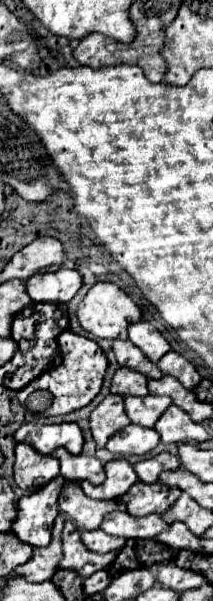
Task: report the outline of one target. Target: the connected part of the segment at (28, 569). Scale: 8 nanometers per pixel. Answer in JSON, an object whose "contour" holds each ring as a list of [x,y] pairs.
{"contour":[[[58,515],[52,529],[52,541],[48,547],[34,547],[34,555],[26,565],[20,565],[16,569],[16,575],[26,577],[28,581],[40,583],[50,581],[54,571],[58,569],[62,561],[62,527],[64,527],[64,515]]]}

